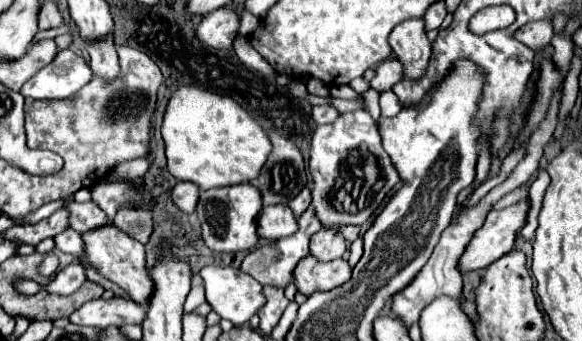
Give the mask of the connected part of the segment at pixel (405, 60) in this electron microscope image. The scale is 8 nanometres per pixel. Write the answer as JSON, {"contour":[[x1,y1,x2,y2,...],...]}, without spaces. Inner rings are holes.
{"contour":[[409,19,401,21,397,29,389,33,389,45,401,63,405,65,405,77,419,77,425,73,425,65,431,57,431,43,425,35,425,21]]}

